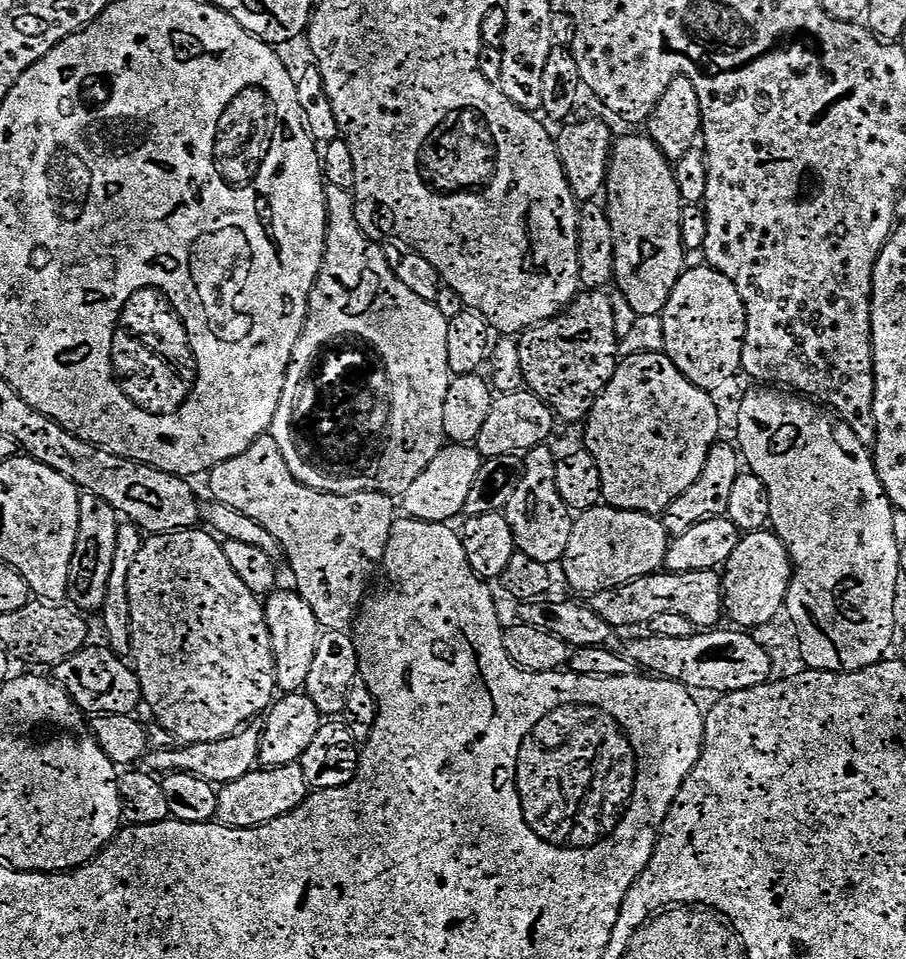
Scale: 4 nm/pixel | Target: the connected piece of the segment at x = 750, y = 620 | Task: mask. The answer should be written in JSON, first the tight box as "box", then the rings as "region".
{"box":[722,531,794,630],"region":[[[775,531],[750,532],[741,539],[729,560],[732,561],[732,568],[727,565],[722,568],[727,619],[734,620],[735,625],[744,630],[770,623],[783,611],[788,598],[788,587],[794,571],[788,549]]]}

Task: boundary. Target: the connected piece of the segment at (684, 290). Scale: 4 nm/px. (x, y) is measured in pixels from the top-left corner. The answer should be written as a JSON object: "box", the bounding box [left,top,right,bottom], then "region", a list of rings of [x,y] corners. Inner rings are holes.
{"box":[662,268,748,390],"region":[[[701,268],[699,272],[681,272],[680,280],[670,294],[668,305],[662,313],[665,330],[664,352],[691,384],[705,390],[713,390],[722,386],[727,379],[733,379],[741,371],[748,315],[734,282],[730,282],[730,278],[726,278],[721,272],[715,272],[712,268]]]}

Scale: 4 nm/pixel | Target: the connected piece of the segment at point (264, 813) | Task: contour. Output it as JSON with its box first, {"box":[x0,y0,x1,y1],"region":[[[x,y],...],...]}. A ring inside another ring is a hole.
{"box":[216,763,310,828],"region":[[[299,763],[287,764],[281,768],[271,766],[265,768],[265,772],[263,770],[251,772],[219,789],[218,810],[216,811],[216,820],[219,823],[225,824],[228,828],[260,828],[263,824],[269,824],[290,814],[308,799],[310,789]]]}

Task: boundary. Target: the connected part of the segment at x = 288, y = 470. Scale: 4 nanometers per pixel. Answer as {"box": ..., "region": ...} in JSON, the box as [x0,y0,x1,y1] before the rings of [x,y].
{"box":[207,434,398,632],"region":[[[265,434],[254,441],[248,449],[217,468],[207,473],[208,488],[212,491],[212,500],[217,504],[225,504],[238,514],[246,514],[246,518],[254,518],[258,526],[270,530],[274,538],[282,546],[287,567],[292,567],[296,575],[295,591],[302,599],[316,604],[314,616],[318,618],[320,627],[332,624],[329,632],[348,632],[359,617],[359,610],[366,598],[374,577],[384,562],[384,551],[392,533],[392,521],[397,519],[398,512],[392,509],[393,497],[383,496],[381,492],[356,492],[353,496],[338,496],[335,492],[316,492],[305,486],[297,476],[294,468],[288,465],[284,452],[272,434]]]}

